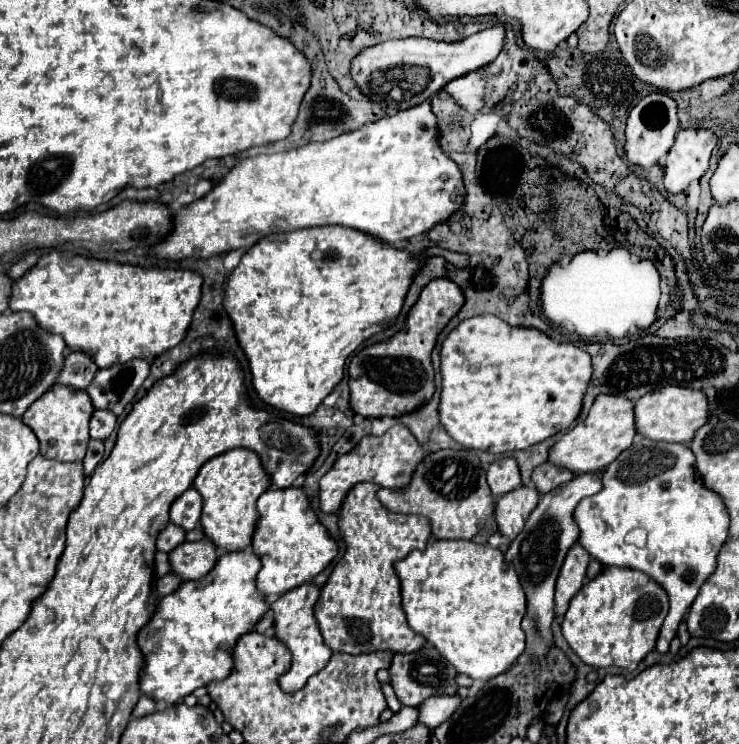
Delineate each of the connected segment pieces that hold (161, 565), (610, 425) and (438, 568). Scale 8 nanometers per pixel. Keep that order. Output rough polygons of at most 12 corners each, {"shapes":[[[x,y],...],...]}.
{"shapes":[[[165,552],[155,554],[155,569],[160,577],[171,573]],[[599,394],[549,464],[599,472],[631,446],[633,402]],[[435,540],[395,562],[409,626],[473,680],[521,656],[503,552]]]}

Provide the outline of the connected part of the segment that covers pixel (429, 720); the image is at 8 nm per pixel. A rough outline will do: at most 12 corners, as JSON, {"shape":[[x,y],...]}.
{"shape":[[435,694],[417,706],[419,722],[437,728],[455,714],[459,694]]}

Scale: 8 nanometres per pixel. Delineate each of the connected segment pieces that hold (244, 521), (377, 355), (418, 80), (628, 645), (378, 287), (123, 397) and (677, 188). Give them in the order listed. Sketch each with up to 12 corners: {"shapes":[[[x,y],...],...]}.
{"shapes":[[[235,448],[203,464],[203,534],[245,550],[255,500],[269,488],[259,456]],[[435,278],[405,328],[349,364],[351,410],[413,412],[435,392],[431,350],[461,290]],[[501,24],[459,42],[387,40],[349,74],[381,108],[407,110],[493,62]],[[603,568],[561,622],[593,668],[635,670],[667,616],[639,570]],[[347,228],[265,236],[223,310],[257,396],[307,416],[417,260]],[[145,360],[99,370],[87,394],[119,416],[149,376]],[[679,130],[665,162],[665,190],[685,192],[709,168],[717,136]]]}

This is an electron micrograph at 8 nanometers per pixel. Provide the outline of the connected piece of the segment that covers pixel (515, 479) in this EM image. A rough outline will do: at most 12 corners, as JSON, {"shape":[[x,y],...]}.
{"shape":[[499,458],[487,470],[495,498],[521,484],[515,458]]}

